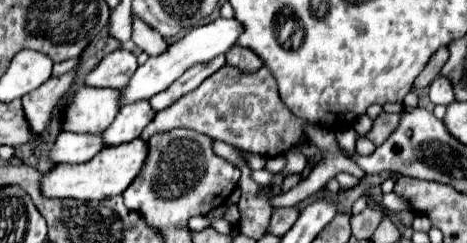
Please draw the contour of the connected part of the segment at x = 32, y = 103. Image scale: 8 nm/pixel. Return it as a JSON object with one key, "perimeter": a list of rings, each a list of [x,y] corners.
{"perimeter":[[[73,69],[73,71],[69,71],[69,73],[61,75],[61,77],[51,77],[41,87],[37,87],[35,91],[31,91],[29,95],[25,95],[21,99],[23,113],[25,113],[25,121],[29,123],[31,133],[39,135],[47,127],[53,107],[57,105],[57,101],[73,85],[75,73],[77,73],[77,69]]]}

